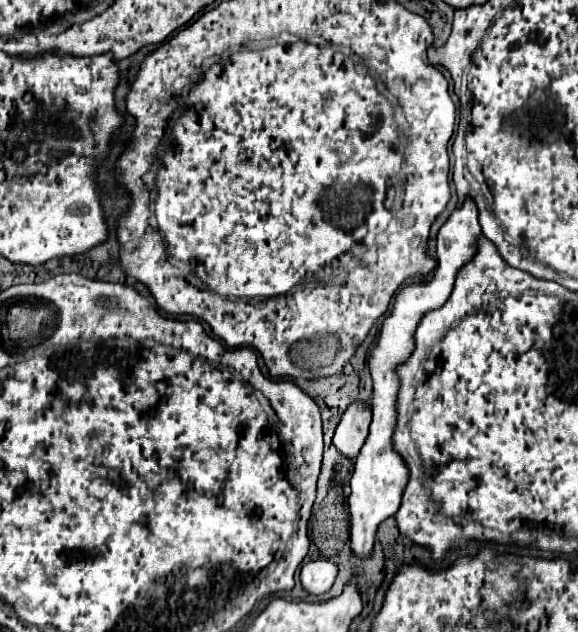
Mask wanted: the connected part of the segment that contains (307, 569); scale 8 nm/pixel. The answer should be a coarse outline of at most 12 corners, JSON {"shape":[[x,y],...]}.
{"shape":[[316,559],[302,565],[308,593],[322,595],[338,575],[336,563]]}

